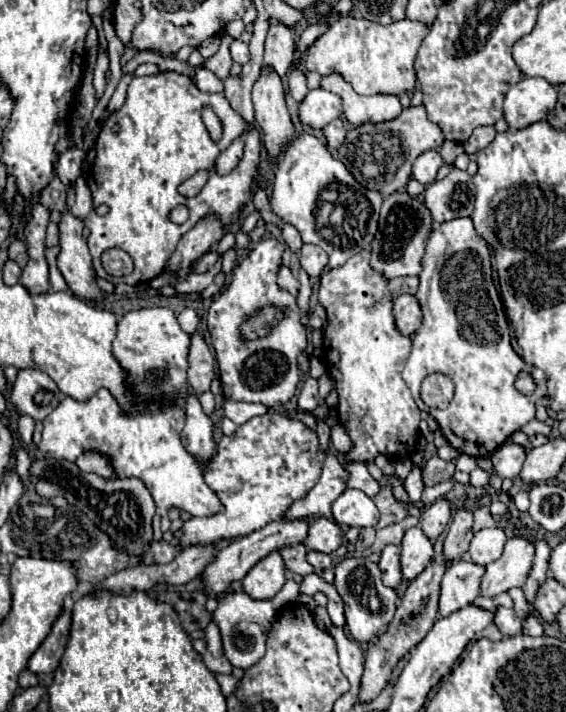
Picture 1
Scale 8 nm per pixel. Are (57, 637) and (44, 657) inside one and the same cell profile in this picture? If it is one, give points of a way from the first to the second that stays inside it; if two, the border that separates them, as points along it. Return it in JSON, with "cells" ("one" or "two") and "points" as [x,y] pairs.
{"cells":"one","points":[[48,647]]}

